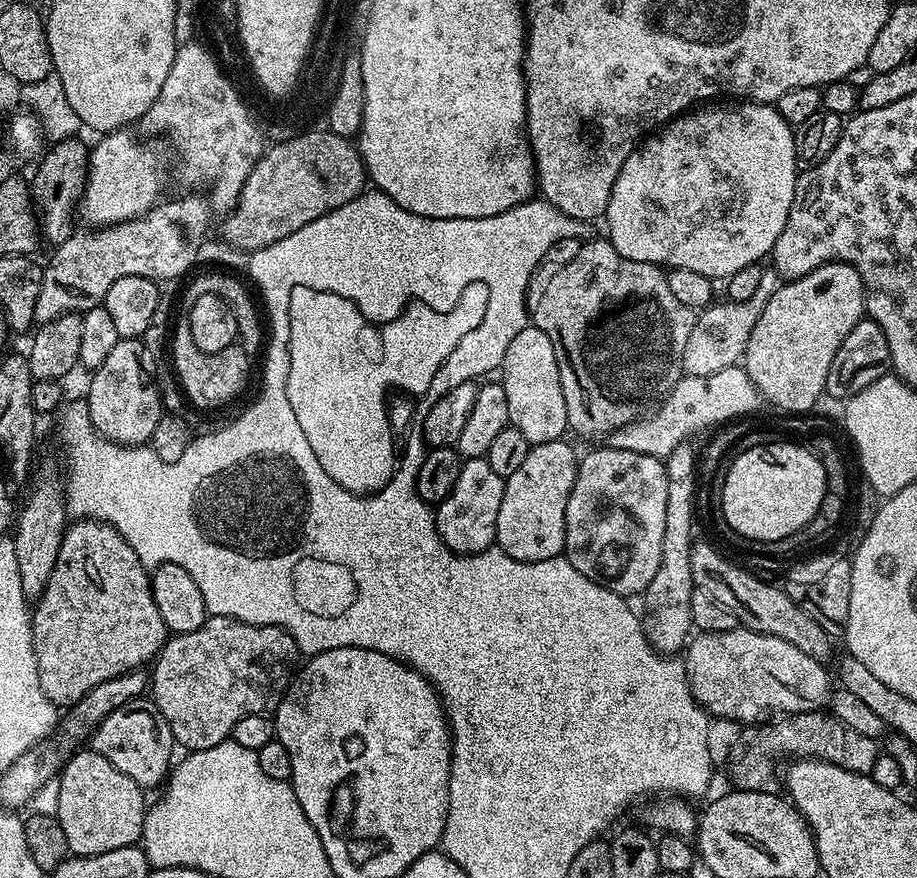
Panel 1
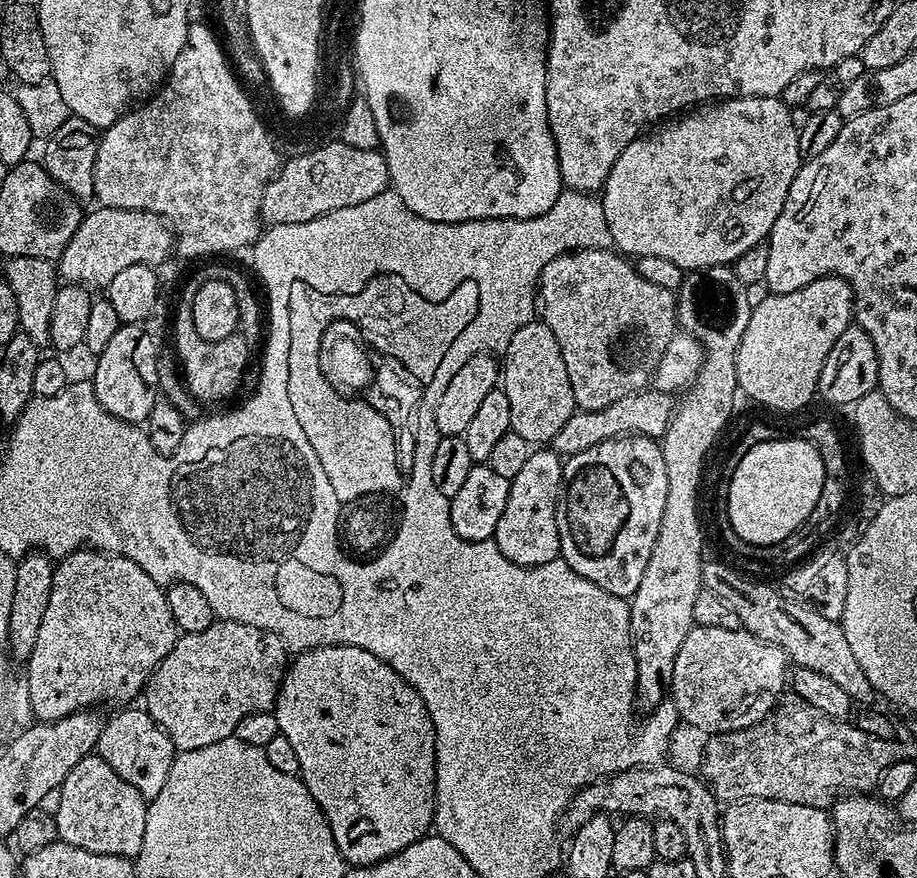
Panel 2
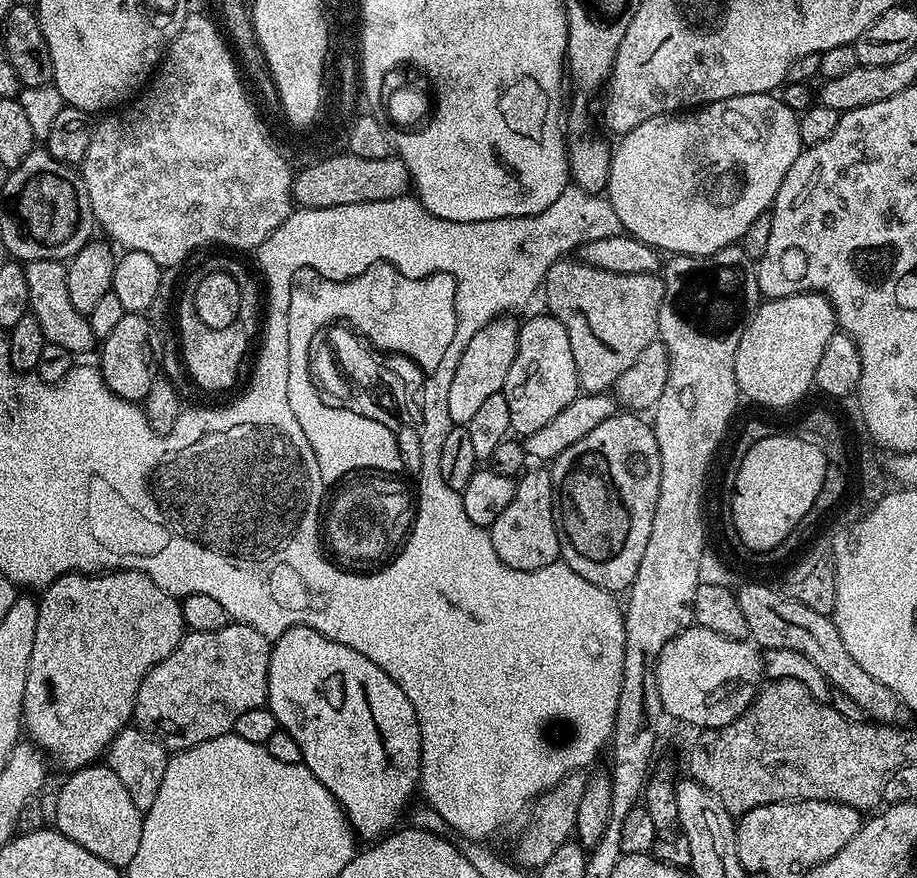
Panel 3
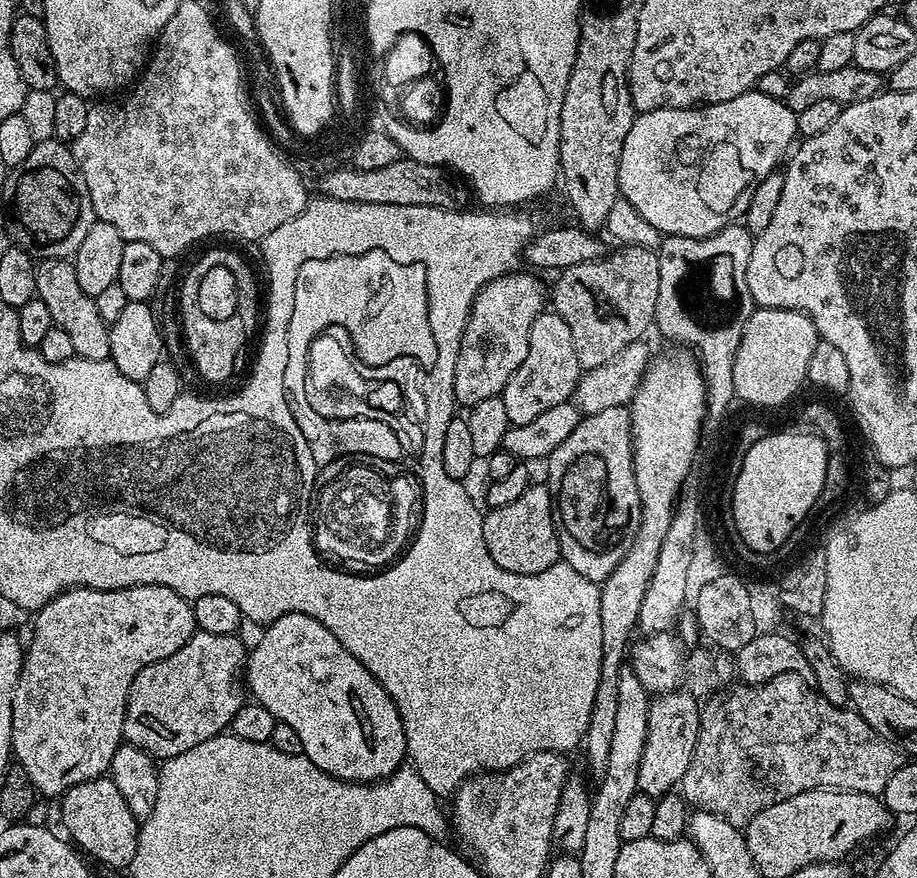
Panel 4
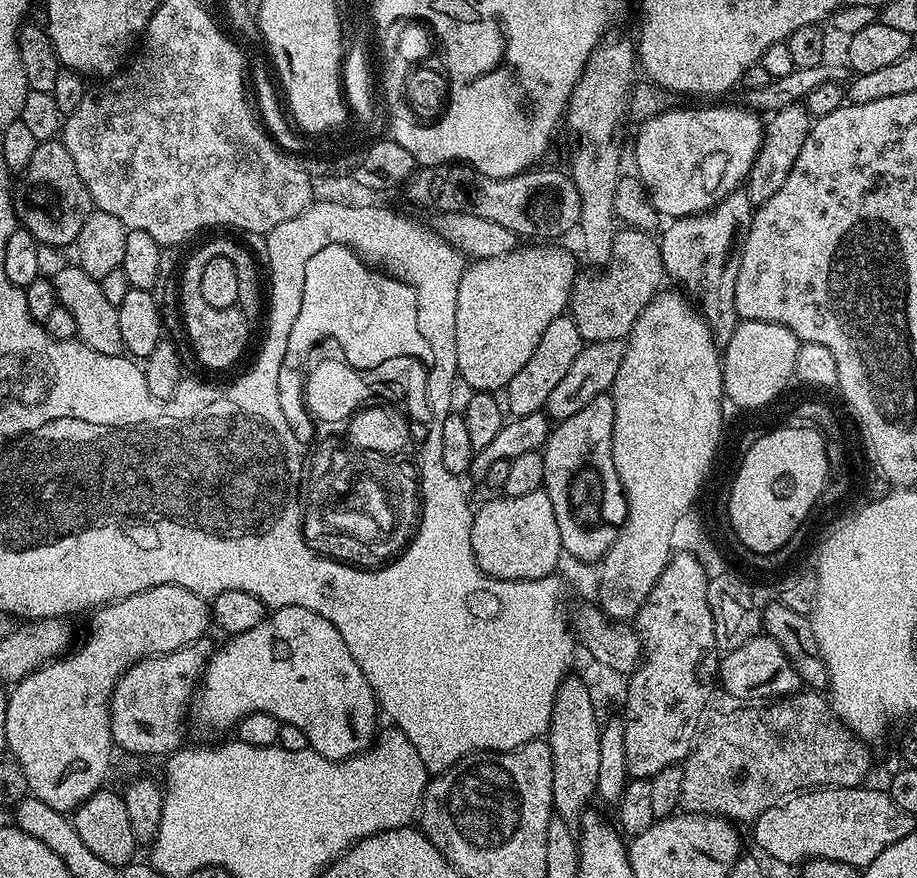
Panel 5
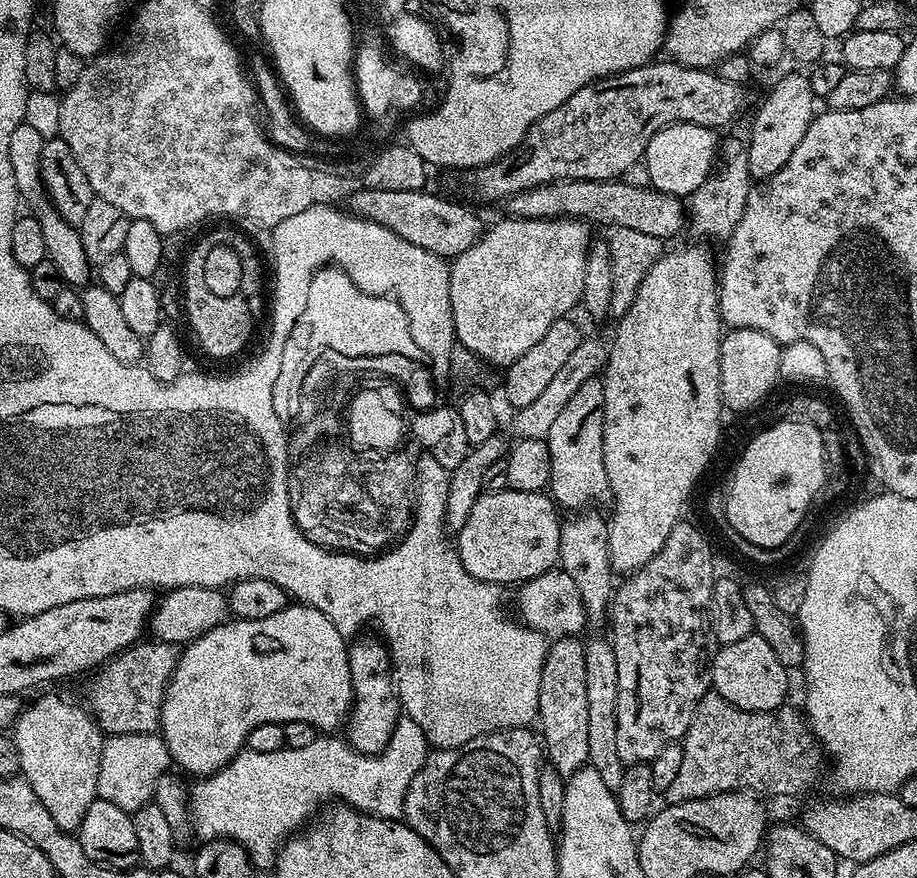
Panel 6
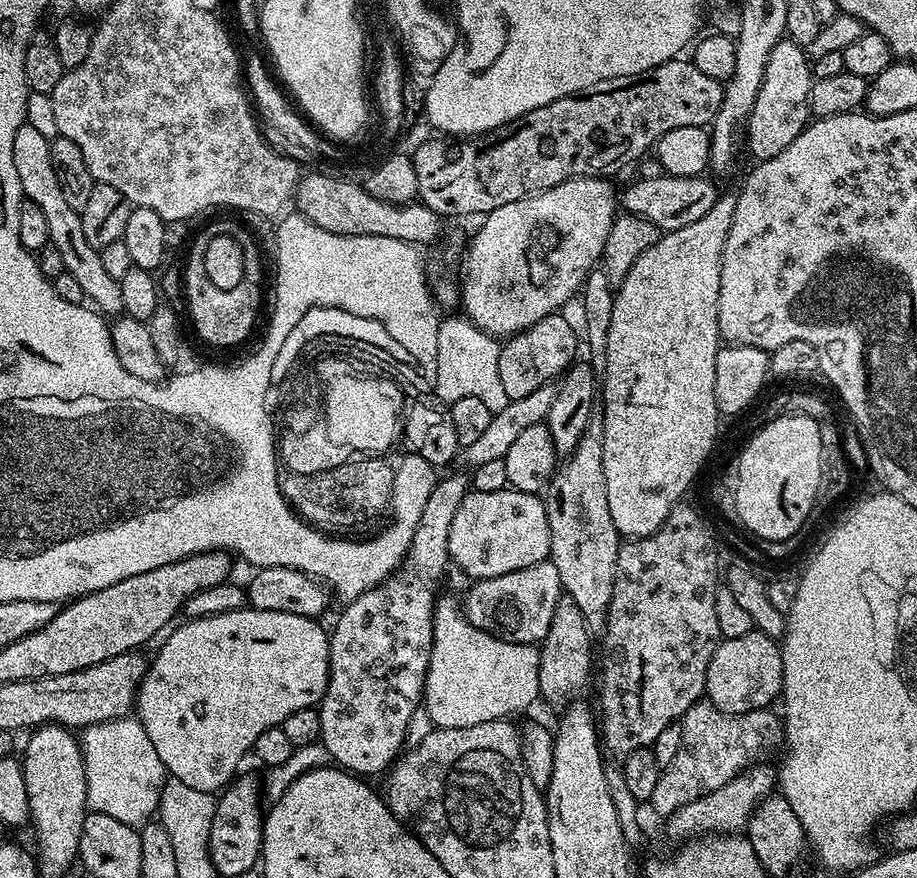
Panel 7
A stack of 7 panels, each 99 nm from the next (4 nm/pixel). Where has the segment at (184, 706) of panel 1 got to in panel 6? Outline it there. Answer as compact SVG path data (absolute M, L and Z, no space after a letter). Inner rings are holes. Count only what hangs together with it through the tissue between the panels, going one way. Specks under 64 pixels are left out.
M148 638L131 644L107 661L91 677L86 699L86 707L100 731L108 736L155 733L160 726L160 707L172 671L176 669L177 655L177 645Z

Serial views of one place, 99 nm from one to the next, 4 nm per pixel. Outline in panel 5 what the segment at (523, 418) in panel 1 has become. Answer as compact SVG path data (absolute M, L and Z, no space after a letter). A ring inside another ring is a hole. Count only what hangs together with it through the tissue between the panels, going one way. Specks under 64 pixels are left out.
M565 314L554 318L554 322L550 322L550 326L546 326L538 346L534 346L534 354L530 354L526 366L522 366L522 370L518 370L518 374L514 374L514 378L510 378L506 389L507 411L512 416L544 412L550 394L554 391L554 386L558 386L558 382L562 382L562 378L570 371L570 365L574 363L574 358L578 358L585 343L586 341L580 337L578 326L572 320L571 315Z

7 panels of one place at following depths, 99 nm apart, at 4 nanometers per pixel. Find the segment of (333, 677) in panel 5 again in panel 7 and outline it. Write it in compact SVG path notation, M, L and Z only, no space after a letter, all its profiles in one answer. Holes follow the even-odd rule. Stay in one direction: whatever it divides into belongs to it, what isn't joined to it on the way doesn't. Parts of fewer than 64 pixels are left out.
M251 606L230 610L226 614L203 616L197 620L188 618L183 622L185 624L181 628L173 627L163 637L163 639L165 638L164 645L157 650L156 657L151 657L148 672L144 675L144 680L140 683L140 689L136 692L134 716L145 728L146 735L155 747L155 752L161 758L162 766L165 767L169 777L184 782L193 790L216 794L232 783L238 772L236 767L243 762L244 755L247 752L249 755L255 749L258 734L263 734L265 730L271 728L280 727L280 723L286 718L290 718L290 714L294 714L294 710L306 710L307 708L316 708L319 705L320 699L323 698L328 689L328 671L330 670L328 637L330 632L327 627L324 629L320 625L321 621L319 619L310 616L282 614L282 610L258 610Z

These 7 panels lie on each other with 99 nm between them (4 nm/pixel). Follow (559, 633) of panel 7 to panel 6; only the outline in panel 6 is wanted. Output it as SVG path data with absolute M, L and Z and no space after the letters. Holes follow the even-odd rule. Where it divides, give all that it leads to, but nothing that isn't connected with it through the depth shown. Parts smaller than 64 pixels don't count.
M564 636L548 645L548 653L542 666L542 686L538 690L539 731L547 763L558 774L567 778L588 764L590 741L587 731L586 658L584 644L577 637Z

